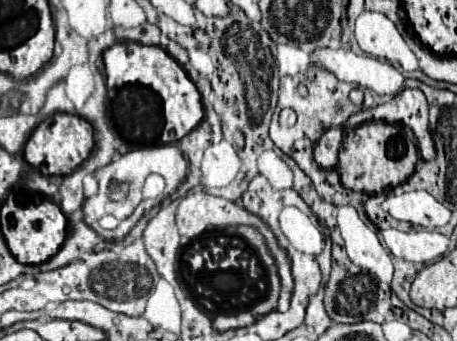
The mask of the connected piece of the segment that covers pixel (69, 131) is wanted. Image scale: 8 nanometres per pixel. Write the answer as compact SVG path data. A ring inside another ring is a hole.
M57 113L47 117L45 121L35 127L31 133L25 149L23 149L23 159L41 171L45 177L63 177L69 175L73 169L77 169L91 153L93 149L93 127L85 119L69 113Z

